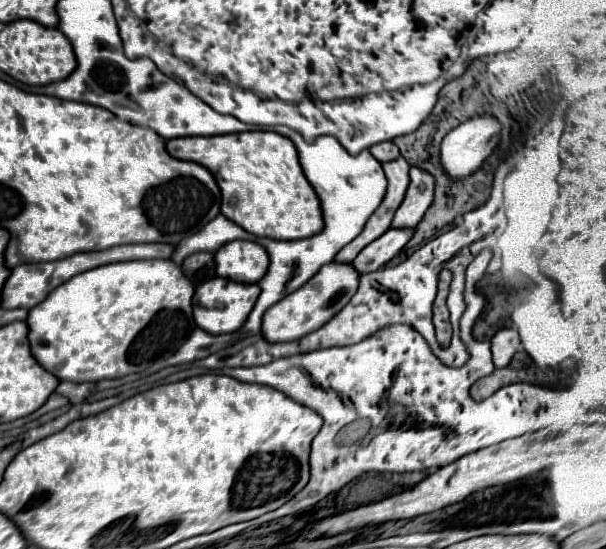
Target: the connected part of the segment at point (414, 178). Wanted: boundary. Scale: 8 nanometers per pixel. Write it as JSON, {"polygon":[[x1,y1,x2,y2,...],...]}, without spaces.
{"polygon":[[410,168,410,186,400,208,394,214,390,228,416,228,416,224,422,220,424,212,432,204,432,198,434,178,420,168]]}

